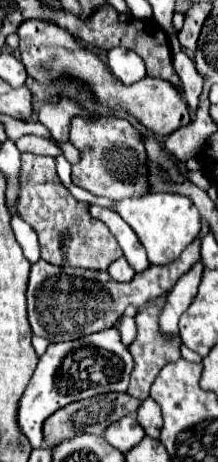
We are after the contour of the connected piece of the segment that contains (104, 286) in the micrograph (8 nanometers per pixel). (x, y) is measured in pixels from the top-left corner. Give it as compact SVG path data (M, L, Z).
M197 237L185 252L173 264L165 264L165 268L151 264L145 272L135 274L131 282L113 282L107 272L73 268L67 270L61 266L53 266L45 260L39 260L31 266L29 286L27 286L27 314L33 334L43 336L51 342L63 340L79 340L81 336L101 332L105 328L113 328L123 310L133 304L141 308L151 300L167 294L173 284L200 259L201 239Z

